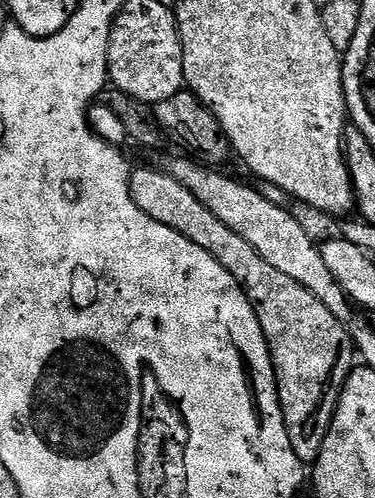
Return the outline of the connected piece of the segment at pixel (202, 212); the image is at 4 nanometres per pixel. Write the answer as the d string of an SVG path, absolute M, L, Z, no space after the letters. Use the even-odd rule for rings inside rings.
M132 169L131 196L133 204L137 204L145 216L151 216L157 224L165 224L193 240L193 244L209 252L239 281L269 344L283 423L291 435L293 452L297 452L303 463L315 463L335 415L339 393L357 362L347 329L333 312L329 312L329 308L325 308L325 304L321 304L321 300L317 300L317 296L313 296L313 292L265 264L251 245L241 240L231 228L225 228L225 224L221 224L221 220L217 220L217 216L193 196L193 192L189 192L189 188L162 169Z

